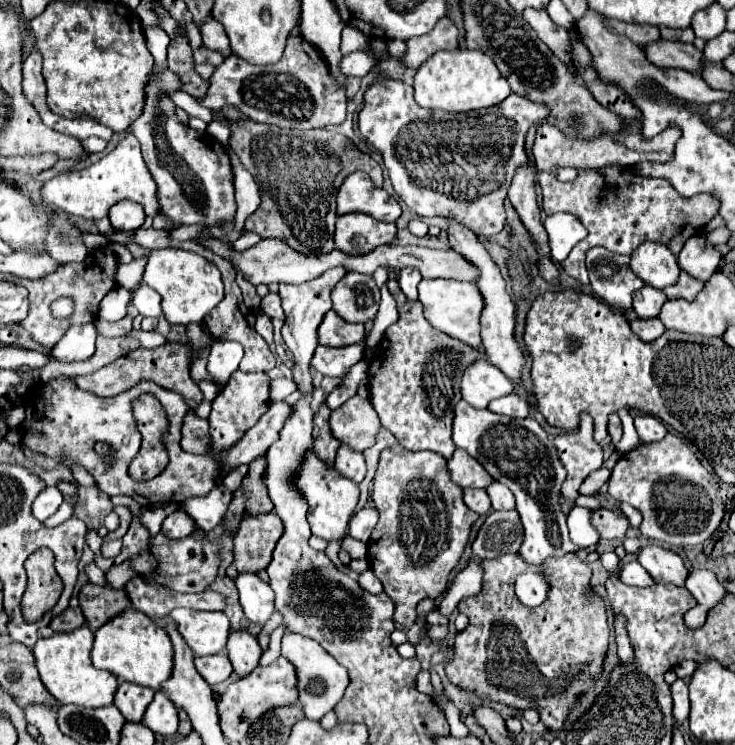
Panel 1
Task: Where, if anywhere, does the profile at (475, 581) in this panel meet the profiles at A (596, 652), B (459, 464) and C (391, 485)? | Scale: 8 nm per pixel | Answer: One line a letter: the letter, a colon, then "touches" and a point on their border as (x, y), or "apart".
A: touches (479, 590)
B: apart
C: touches (444, 592)

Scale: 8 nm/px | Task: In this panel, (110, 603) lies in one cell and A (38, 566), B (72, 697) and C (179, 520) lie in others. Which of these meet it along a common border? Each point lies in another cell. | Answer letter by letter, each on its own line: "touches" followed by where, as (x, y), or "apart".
A: apart
B: touches (90, 628)
C: apart

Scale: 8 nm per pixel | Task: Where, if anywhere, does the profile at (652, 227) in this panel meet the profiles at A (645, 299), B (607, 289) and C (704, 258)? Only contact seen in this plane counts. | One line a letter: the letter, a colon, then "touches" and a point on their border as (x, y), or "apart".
A: apart
B: touches (602, 247)
C: touches (686, 241)

